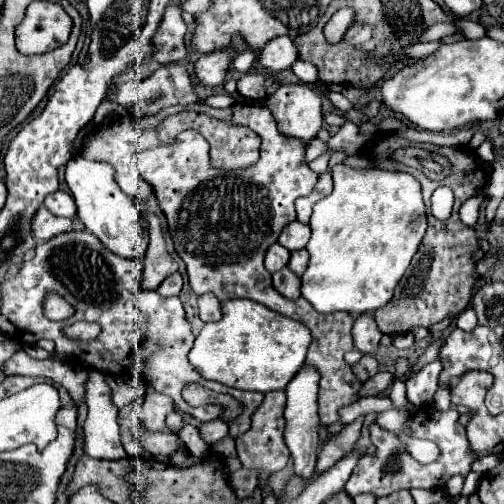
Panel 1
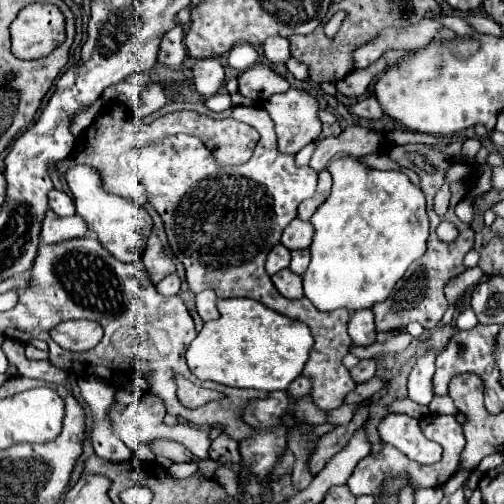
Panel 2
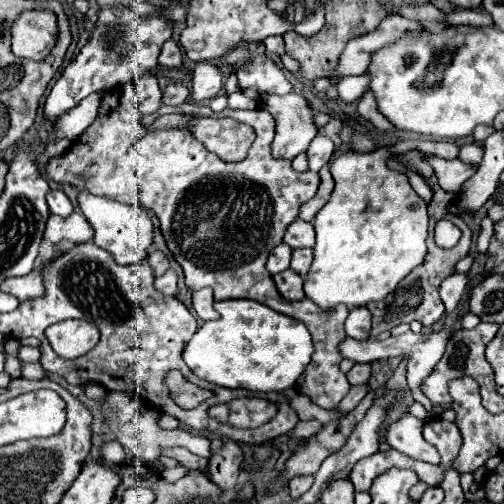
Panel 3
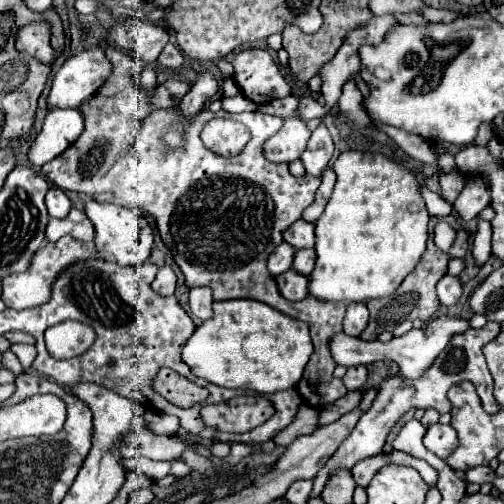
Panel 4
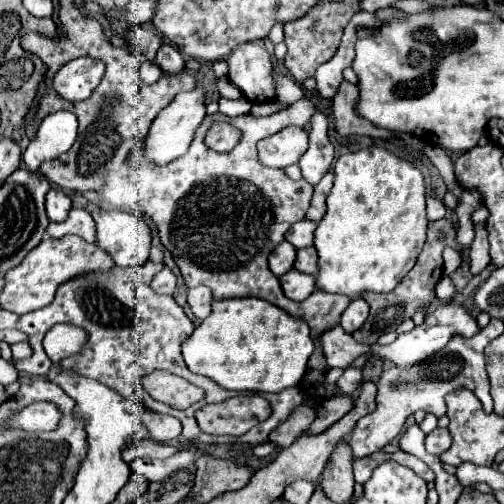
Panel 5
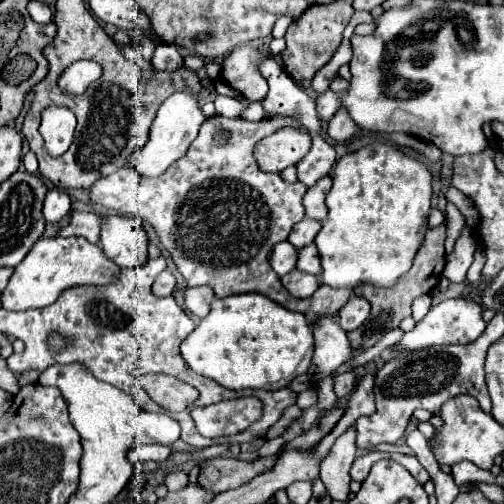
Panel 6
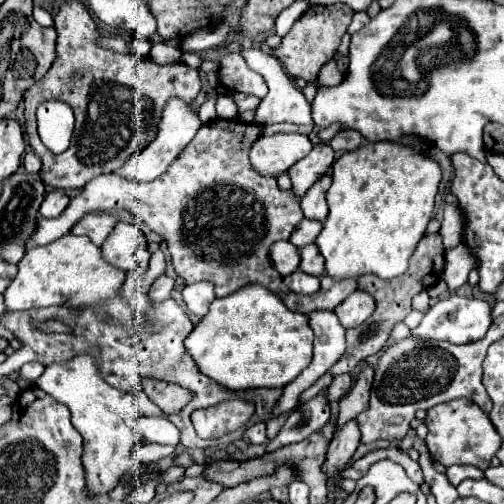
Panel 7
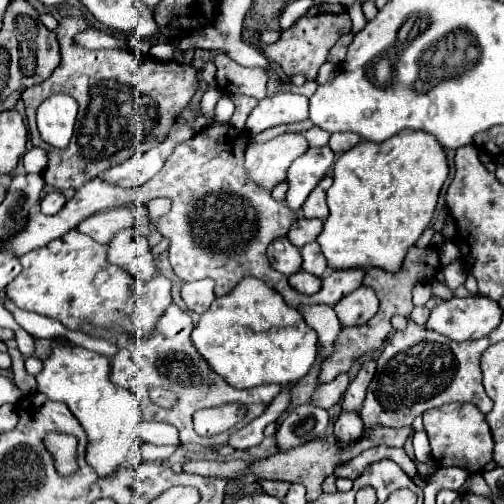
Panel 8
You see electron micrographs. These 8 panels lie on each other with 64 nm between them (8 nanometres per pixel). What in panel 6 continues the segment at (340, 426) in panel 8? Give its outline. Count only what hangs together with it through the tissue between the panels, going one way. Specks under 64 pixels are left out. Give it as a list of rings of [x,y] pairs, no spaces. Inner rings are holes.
[[[350,426],[330,448],[328,456],[320,464],[320,480],[324,482],[328,494],[344,502],[350,494],[350,466],[356,458],[356,430]]]

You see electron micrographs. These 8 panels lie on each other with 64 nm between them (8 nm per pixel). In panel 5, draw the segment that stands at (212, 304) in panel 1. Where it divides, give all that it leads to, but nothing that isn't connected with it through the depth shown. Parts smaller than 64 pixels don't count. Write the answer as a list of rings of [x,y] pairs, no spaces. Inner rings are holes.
[[[196,286],[192,290],[188,290],[188,306],[194,312],[196,318],[204,320],[210,314],[210,306],[212,306],[212,292],[206,286]]]

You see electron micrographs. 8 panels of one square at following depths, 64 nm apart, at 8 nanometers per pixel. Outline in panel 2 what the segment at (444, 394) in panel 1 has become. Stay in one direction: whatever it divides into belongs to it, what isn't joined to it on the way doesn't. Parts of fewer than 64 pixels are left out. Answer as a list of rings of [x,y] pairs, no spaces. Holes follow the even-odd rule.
[[[442,396],[442,398],[432,398],[432,404],[428,406],[432,414],[456,414],[456,406],[452,404],[450,396]]]

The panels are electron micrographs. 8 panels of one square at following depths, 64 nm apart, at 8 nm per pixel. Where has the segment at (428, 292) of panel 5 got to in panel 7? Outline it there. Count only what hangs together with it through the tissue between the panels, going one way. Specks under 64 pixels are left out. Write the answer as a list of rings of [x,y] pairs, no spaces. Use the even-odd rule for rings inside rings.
[[[432,234],[432,236],[420,240],[420,244],[416,246],[416,250],[414,250],[414,254],[410,258],[410,266],[408,266],[408,270],[402,276],[392,278],[392,280],[382,280],[382,278],[372,276],[372,274],[360,276],[358,278],[358,288],[360,290],[366,290],[366,292],[370,292],[374,296],[374,300],[376,300],[376,312],[362,326],[356,326],[356,328],[346,330],[346,352],[328,370],[328,374],[338,376],[338,374],[344,374],[344,372],[350,372],[366,356],[380,352],[388,344],[392,326],[398,320],[404,320],[408,316],[408,312],[412,310],[410,298],[414,294],[418,294],[420,290],[426,290],[426,288],[434,286],[436,280],[440,278],[442,270],[444,270],[444,246],[442,246],[442,238],[440,238],[440,234]]]

